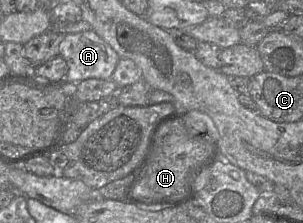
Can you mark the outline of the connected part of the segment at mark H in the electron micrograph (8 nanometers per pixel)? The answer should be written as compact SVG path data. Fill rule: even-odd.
M182 120L165 123L158 130L151 158L139 175L139 180L127 190L127 196L143 202L167 203L182 197L186 192L186 177L191 168L211 153L212 140L187 131Z

